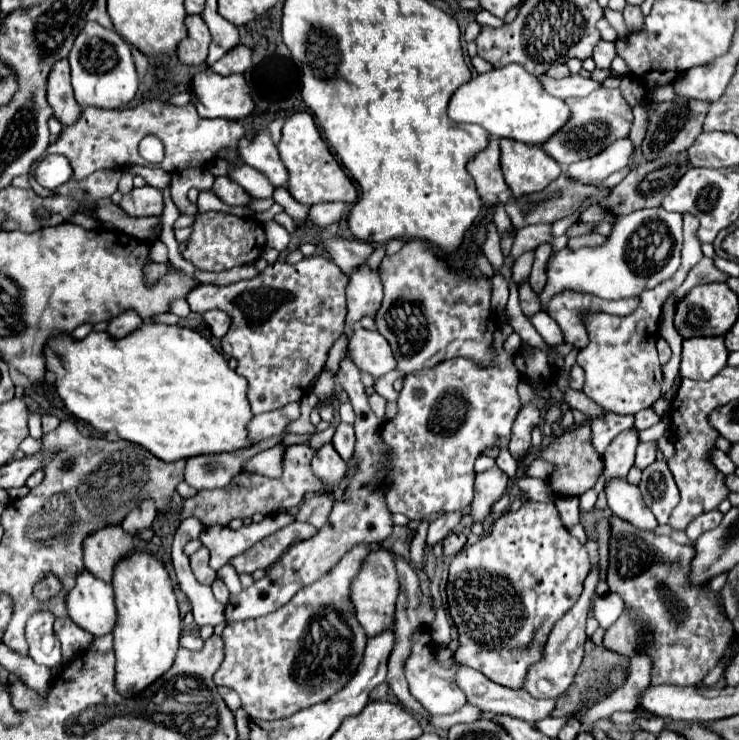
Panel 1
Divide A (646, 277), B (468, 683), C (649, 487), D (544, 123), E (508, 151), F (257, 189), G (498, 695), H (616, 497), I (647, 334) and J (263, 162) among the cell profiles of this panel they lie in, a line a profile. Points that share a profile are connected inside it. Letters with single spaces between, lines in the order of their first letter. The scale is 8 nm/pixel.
A
B G
C
D
E
F
H
I
J

